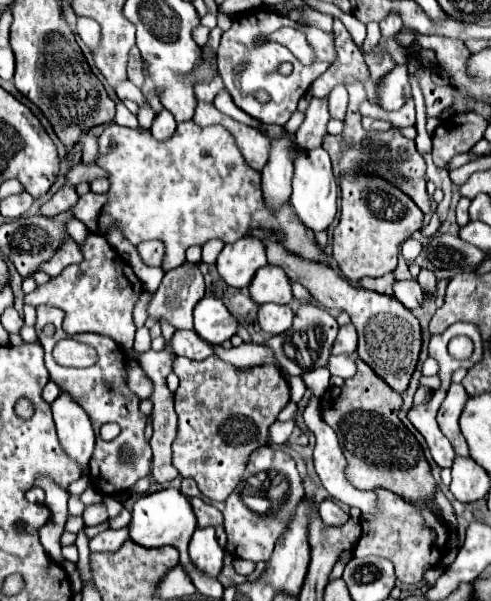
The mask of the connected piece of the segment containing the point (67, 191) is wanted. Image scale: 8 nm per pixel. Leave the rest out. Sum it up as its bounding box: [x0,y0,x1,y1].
[40,184,78,216]

